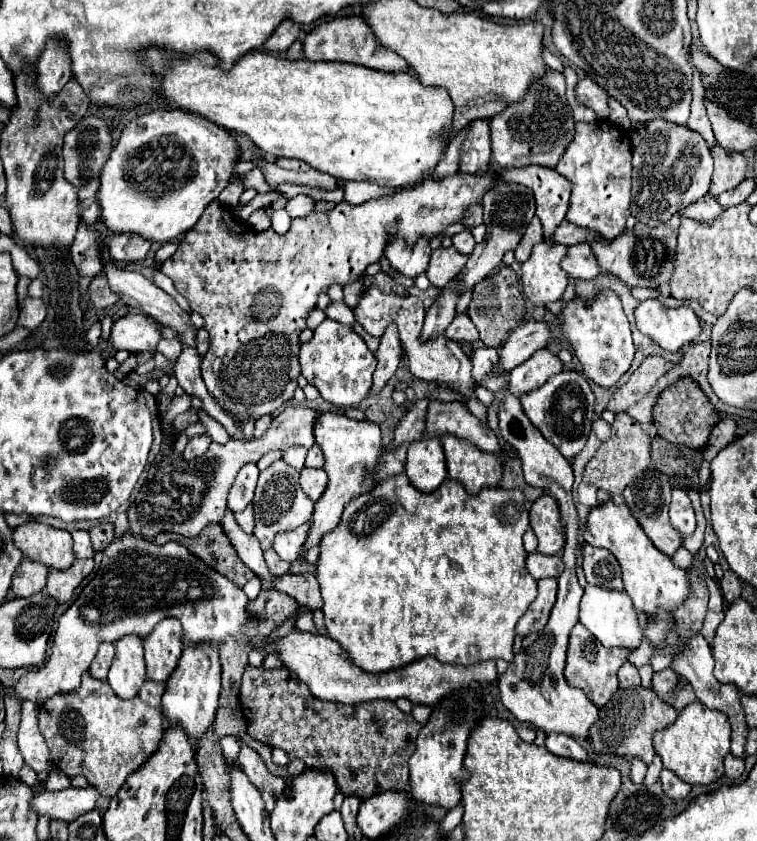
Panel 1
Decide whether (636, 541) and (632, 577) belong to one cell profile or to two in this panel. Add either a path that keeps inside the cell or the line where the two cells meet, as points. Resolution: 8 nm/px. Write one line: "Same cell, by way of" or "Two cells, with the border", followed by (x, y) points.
Same cell, by way of (644, 562)

